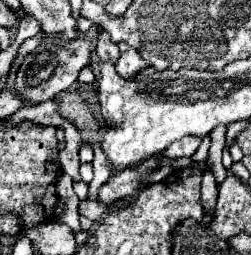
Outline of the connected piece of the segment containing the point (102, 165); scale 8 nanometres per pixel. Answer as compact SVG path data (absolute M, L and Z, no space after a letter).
M91 144L95 153L98 153L98 160L95 160L95 168L93 180L88 185L88 196L87 201L97 201L97 193L100 187L108 181L112 176L111 161L104 155L100 146Z

